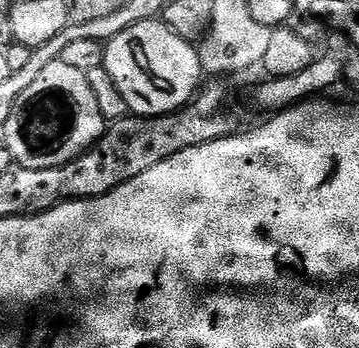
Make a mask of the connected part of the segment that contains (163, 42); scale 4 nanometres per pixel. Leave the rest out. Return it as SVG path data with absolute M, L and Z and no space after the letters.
M156 19L131 25L131 29L110 39L105 44L105 68L137 117L170 115L181 110L198 94L203 80L198 48Z

